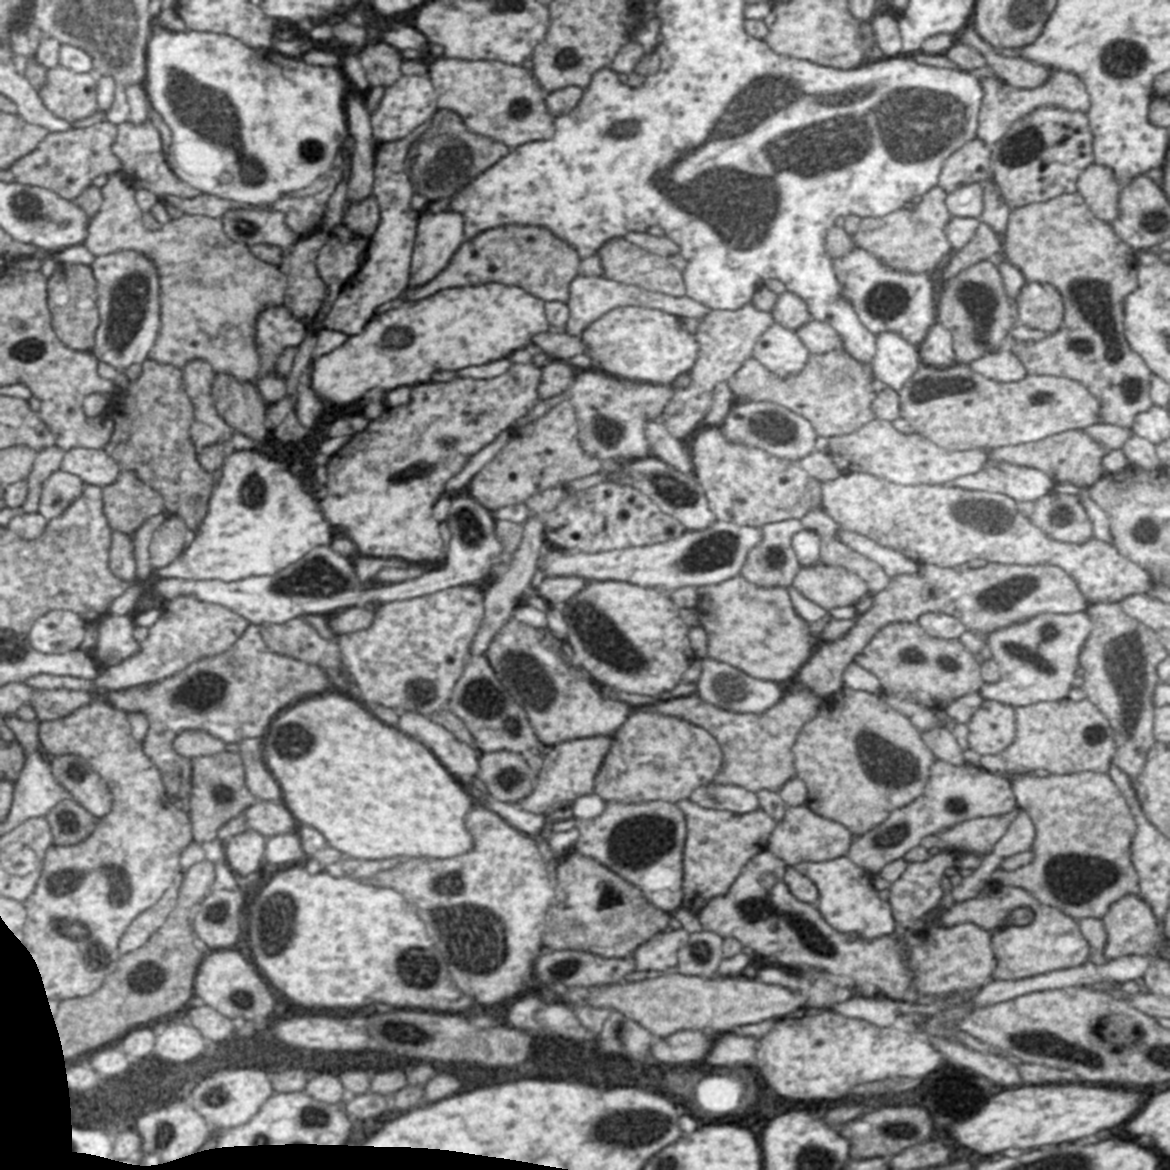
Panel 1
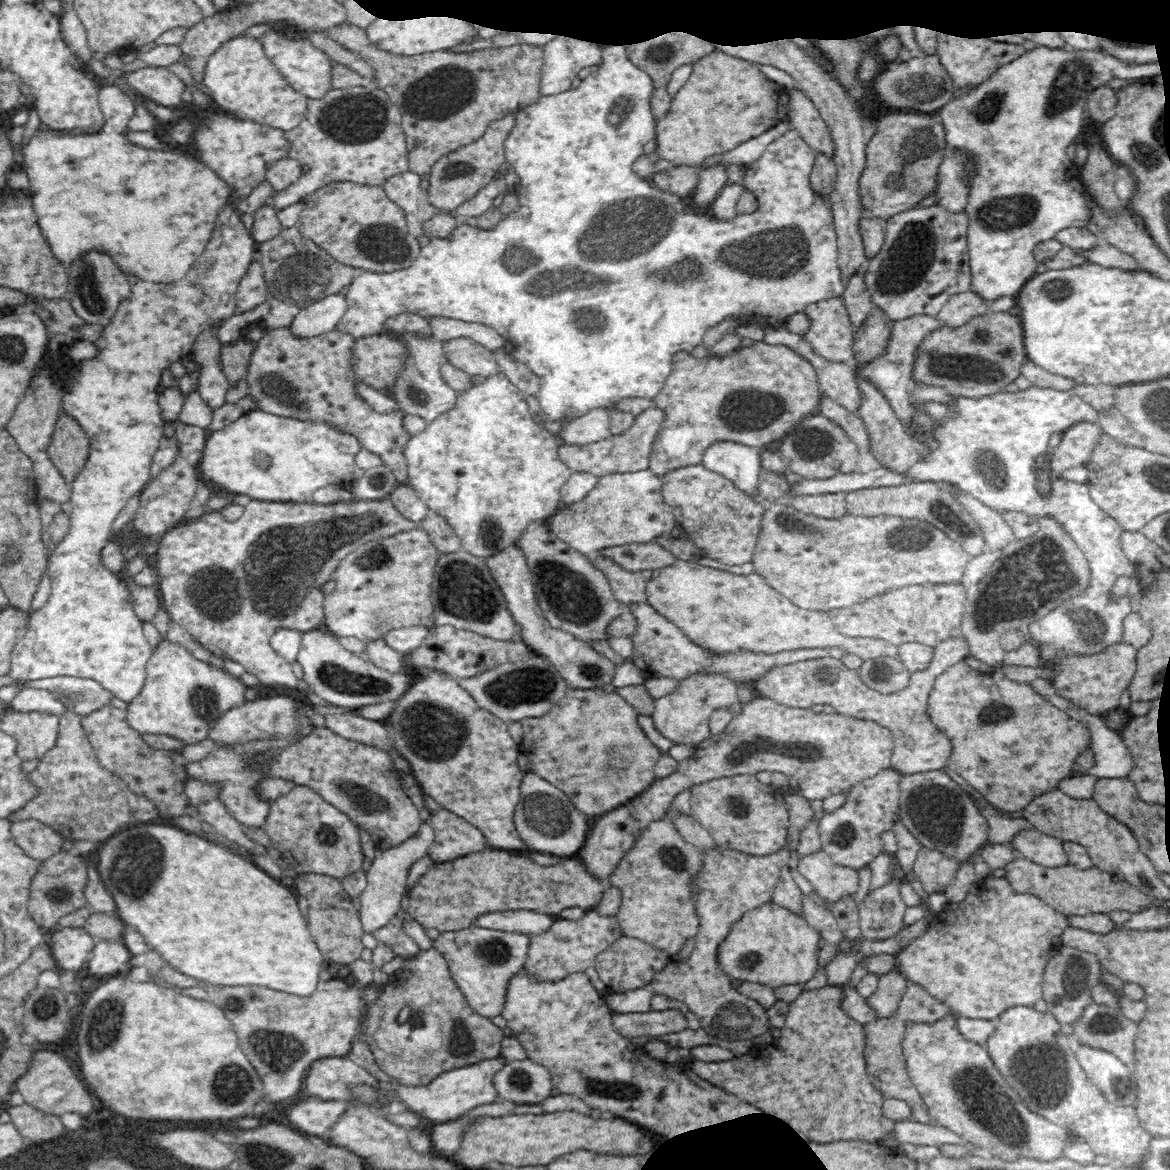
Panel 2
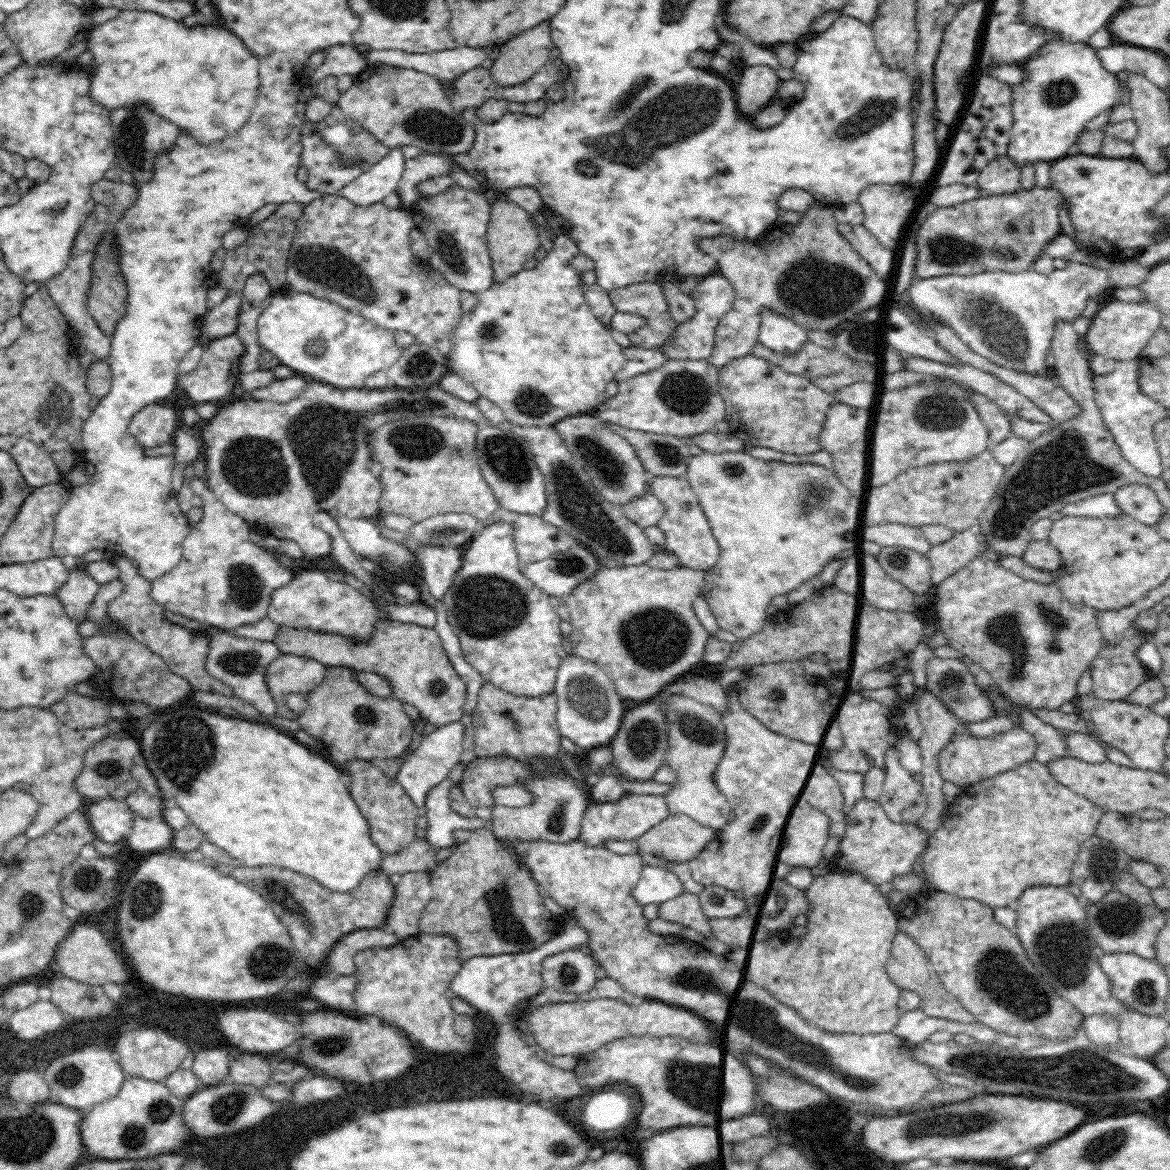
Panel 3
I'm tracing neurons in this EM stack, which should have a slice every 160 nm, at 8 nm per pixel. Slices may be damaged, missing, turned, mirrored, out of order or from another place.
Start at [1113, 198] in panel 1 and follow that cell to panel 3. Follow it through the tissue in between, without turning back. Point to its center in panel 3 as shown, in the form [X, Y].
[1003, 178]

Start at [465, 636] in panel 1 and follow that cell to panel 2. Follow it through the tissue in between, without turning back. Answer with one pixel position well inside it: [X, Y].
[230, 768]

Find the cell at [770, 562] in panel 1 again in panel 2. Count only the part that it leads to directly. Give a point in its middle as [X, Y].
[583, 669]

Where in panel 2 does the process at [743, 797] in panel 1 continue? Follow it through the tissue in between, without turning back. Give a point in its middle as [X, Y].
[530, 923]

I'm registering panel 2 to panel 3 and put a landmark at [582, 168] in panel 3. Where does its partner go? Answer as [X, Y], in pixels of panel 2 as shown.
[525, 286]

